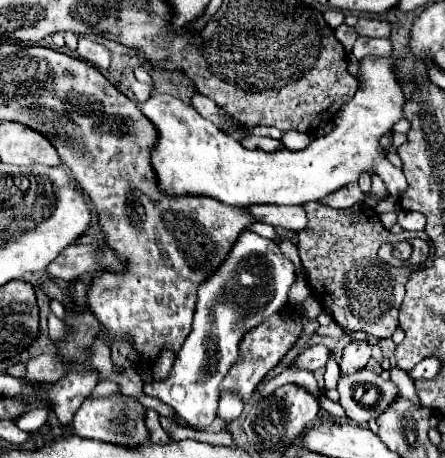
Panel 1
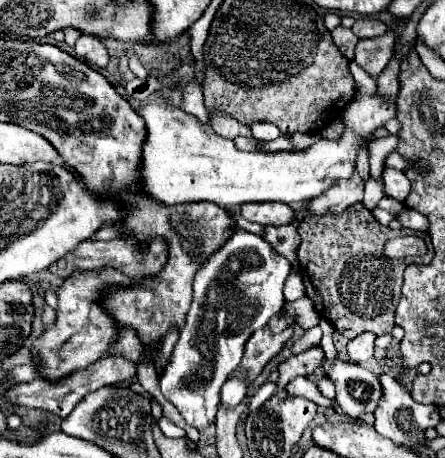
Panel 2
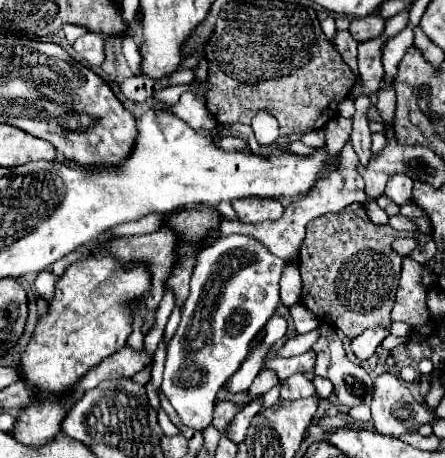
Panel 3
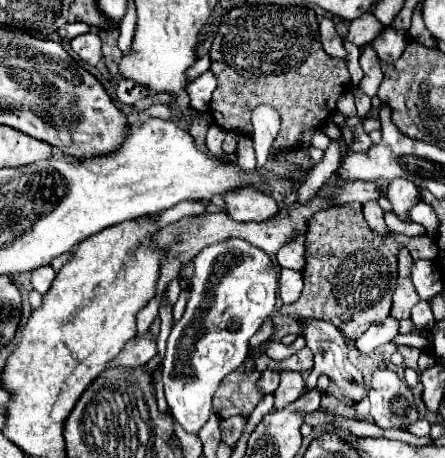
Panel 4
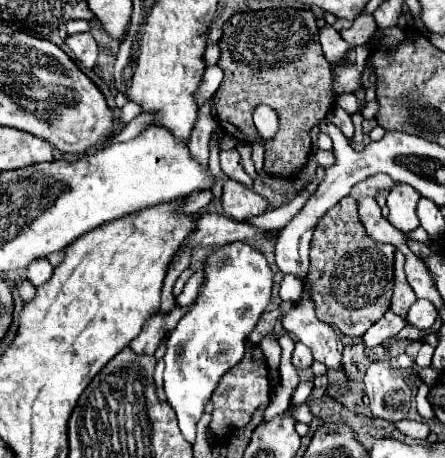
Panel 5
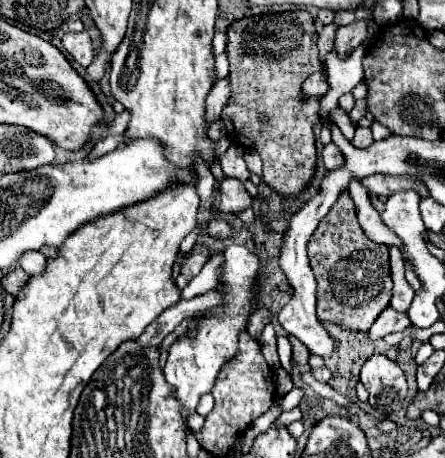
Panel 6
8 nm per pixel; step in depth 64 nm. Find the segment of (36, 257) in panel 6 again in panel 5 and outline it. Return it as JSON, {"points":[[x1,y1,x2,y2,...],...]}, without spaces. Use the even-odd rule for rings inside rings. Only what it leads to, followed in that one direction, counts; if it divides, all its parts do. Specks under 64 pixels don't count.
{"points":[[42,258,42,260,36,260,36,262,32,262,30,266,28,266,28,280,34,284,34,286,42,286,42,284,46,284,48,282,48,276,52,276,52,266,50,266,50,262,46,260,46,258]]}

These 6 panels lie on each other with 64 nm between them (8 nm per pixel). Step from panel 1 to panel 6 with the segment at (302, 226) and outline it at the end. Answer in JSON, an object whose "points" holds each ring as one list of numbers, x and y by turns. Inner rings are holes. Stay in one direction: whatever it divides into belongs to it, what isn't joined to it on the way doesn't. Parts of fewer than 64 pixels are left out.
{"points":[[226,178,220,184,216,200,214,200,212,206,216,210,220,210,220,212,238,214,238,212,244,212,246,208,250,208,252,204,254,204,254,198,246,192,246,188,242,186,242,182,236,180,236,178]]}

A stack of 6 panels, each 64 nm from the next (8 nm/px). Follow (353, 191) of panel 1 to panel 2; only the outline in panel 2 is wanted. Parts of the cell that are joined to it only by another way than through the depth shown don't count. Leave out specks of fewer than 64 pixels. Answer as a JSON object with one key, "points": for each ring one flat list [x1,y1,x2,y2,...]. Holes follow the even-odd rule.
{"points":[[356,174,352,176,352,180,344,180,342,184,336,184,336,188,324,192,324,196,308,202,306,208,310,208,312,212,344,212,348,206,362,202,362,190,364,182]]}

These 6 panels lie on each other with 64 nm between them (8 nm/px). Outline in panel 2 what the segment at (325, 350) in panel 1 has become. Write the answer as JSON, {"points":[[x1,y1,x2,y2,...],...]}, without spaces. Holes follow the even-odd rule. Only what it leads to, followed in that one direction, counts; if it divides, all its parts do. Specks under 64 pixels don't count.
{"points":[[314,346,306,352,300,352,296,356,290,356,280,368,280,380,278,380,278,390,284,388,294,376,310,376,316,368,320,368,324,360,324,350,320,346]]}

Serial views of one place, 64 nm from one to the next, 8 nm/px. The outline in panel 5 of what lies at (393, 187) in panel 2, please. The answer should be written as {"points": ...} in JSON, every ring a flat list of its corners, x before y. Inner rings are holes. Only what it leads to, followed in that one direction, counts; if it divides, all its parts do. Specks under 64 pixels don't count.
{"points":[[396,184,388,194,388,210,390,210,390,224,402,232,414,230,420,226,416,220,416,204,420,200,420,192,416,192,408,184]]}

